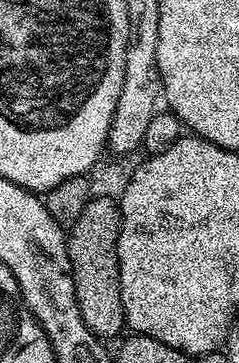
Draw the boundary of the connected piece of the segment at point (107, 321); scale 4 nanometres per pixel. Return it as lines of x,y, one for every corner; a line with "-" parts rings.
113,196
90,198
79,220
75,220
75,224
67,230
69,263
73,269
79,316
83,316
83,324
87,324
98,340
115,337
126,329
117,259
120,231
121,208
118,199

